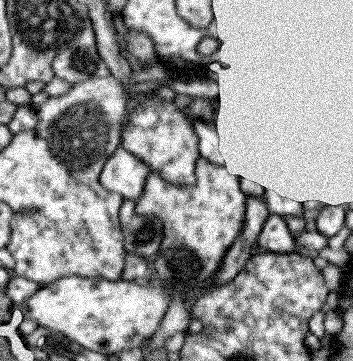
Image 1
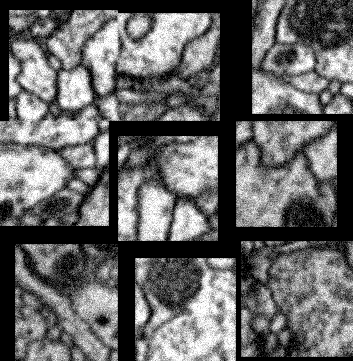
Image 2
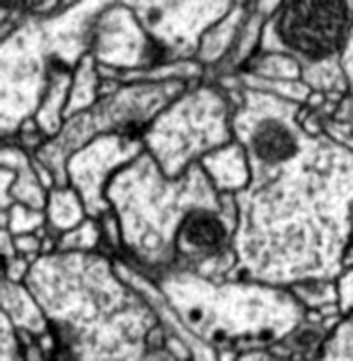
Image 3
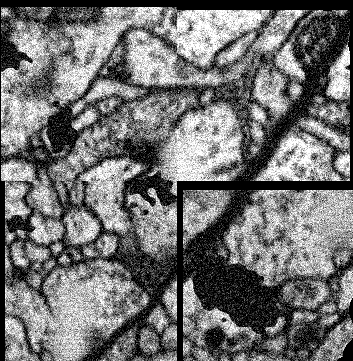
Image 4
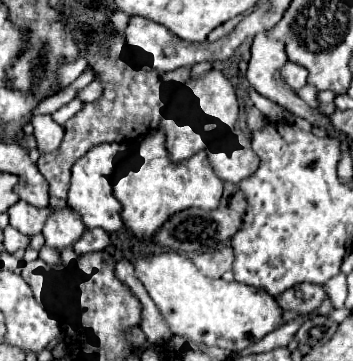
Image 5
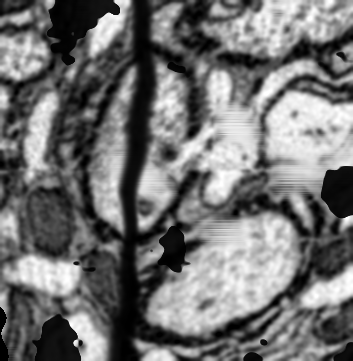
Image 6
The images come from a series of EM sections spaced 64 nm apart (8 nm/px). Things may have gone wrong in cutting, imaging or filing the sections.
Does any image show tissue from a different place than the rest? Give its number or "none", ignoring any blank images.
6

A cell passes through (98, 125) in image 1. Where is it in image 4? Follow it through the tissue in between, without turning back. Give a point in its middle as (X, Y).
(289, 203)

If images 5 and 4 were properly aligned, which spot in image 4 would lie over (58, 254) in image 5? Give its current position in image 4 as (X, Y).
(75, 264)

